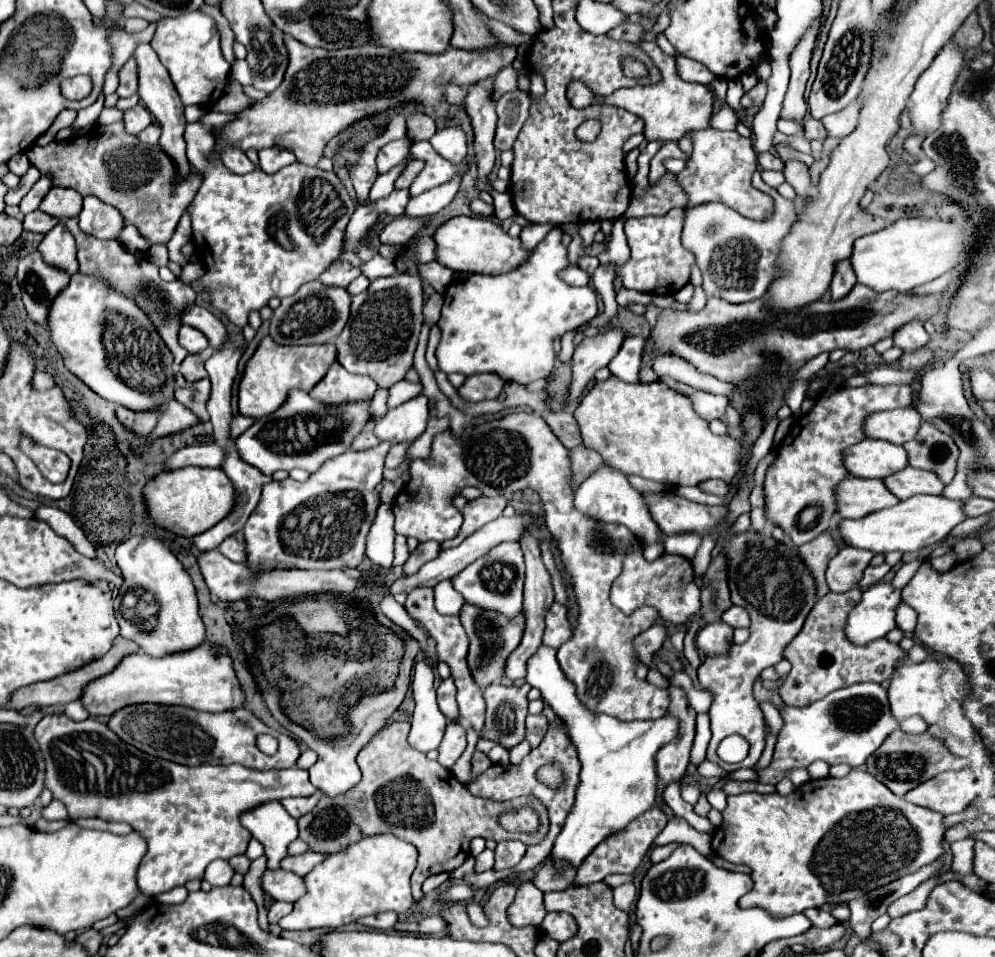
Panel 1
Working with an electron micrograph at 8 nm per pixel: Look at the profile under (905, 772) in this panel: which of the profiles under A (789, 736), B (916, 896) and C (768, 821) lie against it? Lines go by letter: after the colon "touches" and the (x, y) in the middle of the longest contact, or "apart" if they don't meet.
A: touches (881, 744)
B: apart
C: touches (882, 783)

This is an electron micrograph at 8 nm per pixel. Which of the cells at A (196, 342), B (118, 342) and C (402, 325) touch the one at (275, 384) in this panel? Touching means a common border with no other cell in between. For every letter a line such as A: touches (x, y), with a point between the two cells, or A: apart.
A: apart
B: apart
C: touches (335, 349)

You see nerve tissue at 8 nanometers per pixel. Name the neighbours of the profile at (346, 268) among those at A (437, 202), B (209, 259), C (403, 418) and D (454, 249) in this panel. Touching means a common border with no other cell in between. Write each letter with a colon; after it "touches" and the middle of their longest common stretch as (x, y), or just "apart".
A: apart
B: touches (326, 267)
C: apart
D: apart

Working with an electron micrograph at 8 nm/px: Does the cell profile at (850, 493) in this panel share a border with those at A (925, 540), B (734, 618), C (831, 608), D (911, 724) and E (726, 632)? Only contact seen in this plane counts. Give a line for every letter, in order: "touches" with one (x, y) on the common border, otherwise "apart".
A: touches (870, 513)
B: apart
C: apart
D: apart
E: apart

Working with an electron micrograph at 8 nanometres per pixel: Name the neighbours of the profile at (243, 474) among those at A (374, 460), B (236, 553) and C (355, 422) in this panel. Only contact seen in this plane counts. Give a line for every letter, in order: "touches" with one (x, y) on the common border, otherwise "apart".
A: touches (256, 505)
B: touches (228, 536)
C: touches (250, 464)

